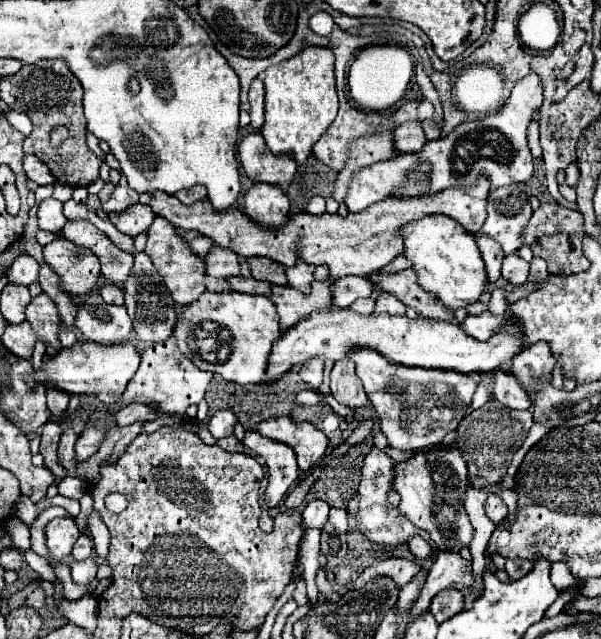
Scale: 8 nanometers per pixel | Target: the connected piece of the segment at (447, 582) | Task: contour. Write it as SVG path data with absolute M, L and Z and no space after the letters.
M439 552L435 556L433 568L427 574L421 594L417 596L417 600L413 602L413 606L409 610L407 622L411 622L411 618L419 618L419 614L423 614L423 610L429 610L433 596L453 584L463 586L463 588L471 588L475 584L471 564L465 558L461 558L459 552Z

